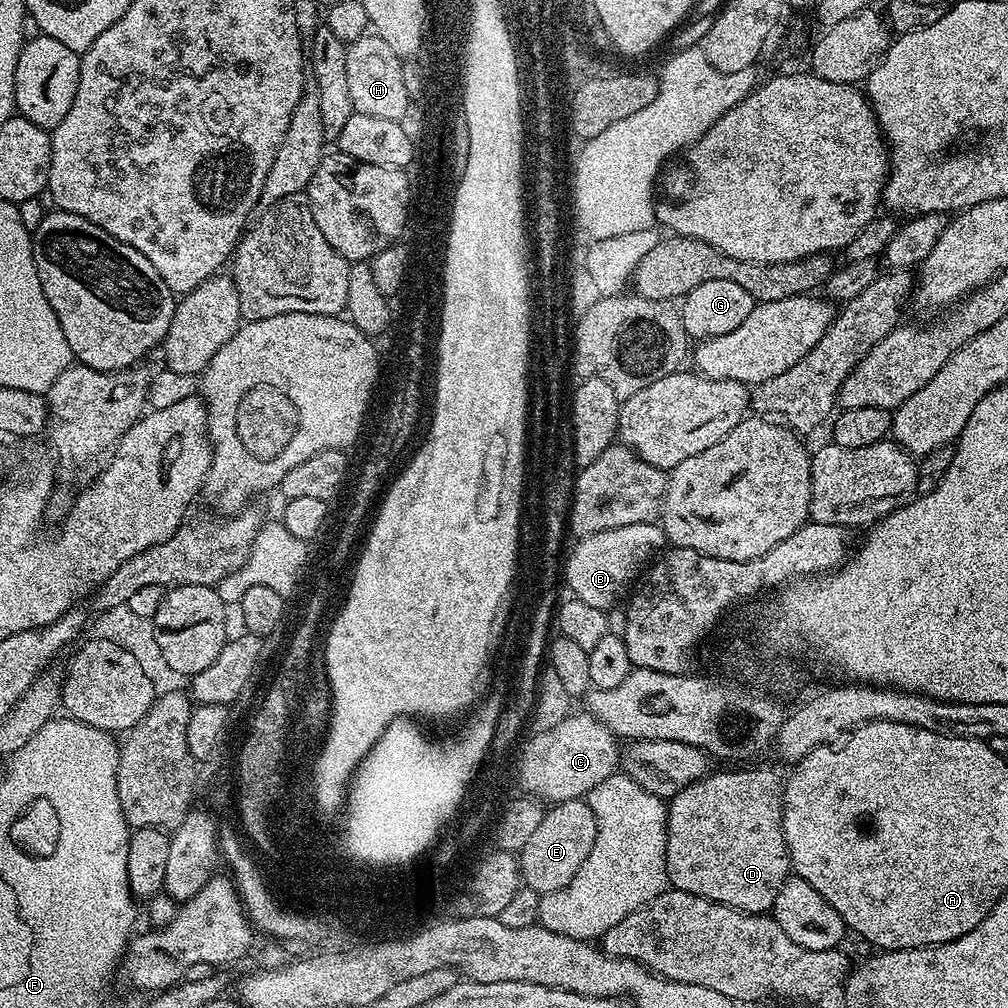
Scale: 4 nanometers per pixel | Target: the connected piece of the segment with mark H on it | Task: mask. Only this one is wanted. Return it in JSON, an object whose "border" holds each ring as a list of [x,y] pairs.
{"border":[[[365,34],[347,45],[346,79],[350,85],[350,102],[353,112],[374,114],[378,118],[400,120],[406,110],[409,94],[403,80],[400,58],[383,38]]]}

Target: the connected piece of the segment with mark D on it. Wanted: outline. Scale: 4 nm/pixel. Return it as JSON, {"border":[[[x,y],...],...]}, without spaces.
{"border":[[[744,766],[741,772],[716,772],[704,776],[698,782],[686,786],[674,797],[667,801],[668,805],[668,837],[666,838],[666,870],[668,882],[672,888],[682,890],[686,894],[701,896],[707,900],[718,902],[722,906],[730,906],[739,912],[753,914],[771,913],[774,902],[778,898],[778,890],[788,881],[790,875],[790,861],[788,847],[784,837],[784,784],[782,776],[771,772],[768,768],[752,768],[756,766]]]}

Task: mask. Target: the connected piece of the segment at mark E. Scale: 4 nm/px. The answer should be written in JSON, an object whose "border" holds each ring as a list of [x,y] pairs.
{"border":[[[587,799],[567,800],[553,804],[545,811],[534,838],[526,842],[524,851],[519,853],[518,861],[523,883],[541,894],[557,892],[565,888],[578,874],[582,862],[590,854],[596,837],[596,819],[590,810]]]}

